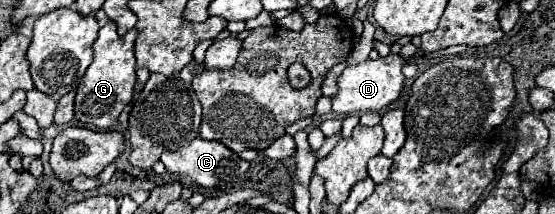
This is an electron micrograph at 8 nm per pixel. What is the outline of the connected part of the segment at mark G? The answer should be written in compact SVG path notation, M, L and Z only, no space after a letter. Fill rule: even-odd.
M107 21L99 29L99 37L93 43L93 63L85 71L77 95L75 95L75 119L79 125L93 125L97 129L109 129L117 123L121 111L131 103L135 87L135 37L137 31L131 29L123 37L117 35L117 25Z

